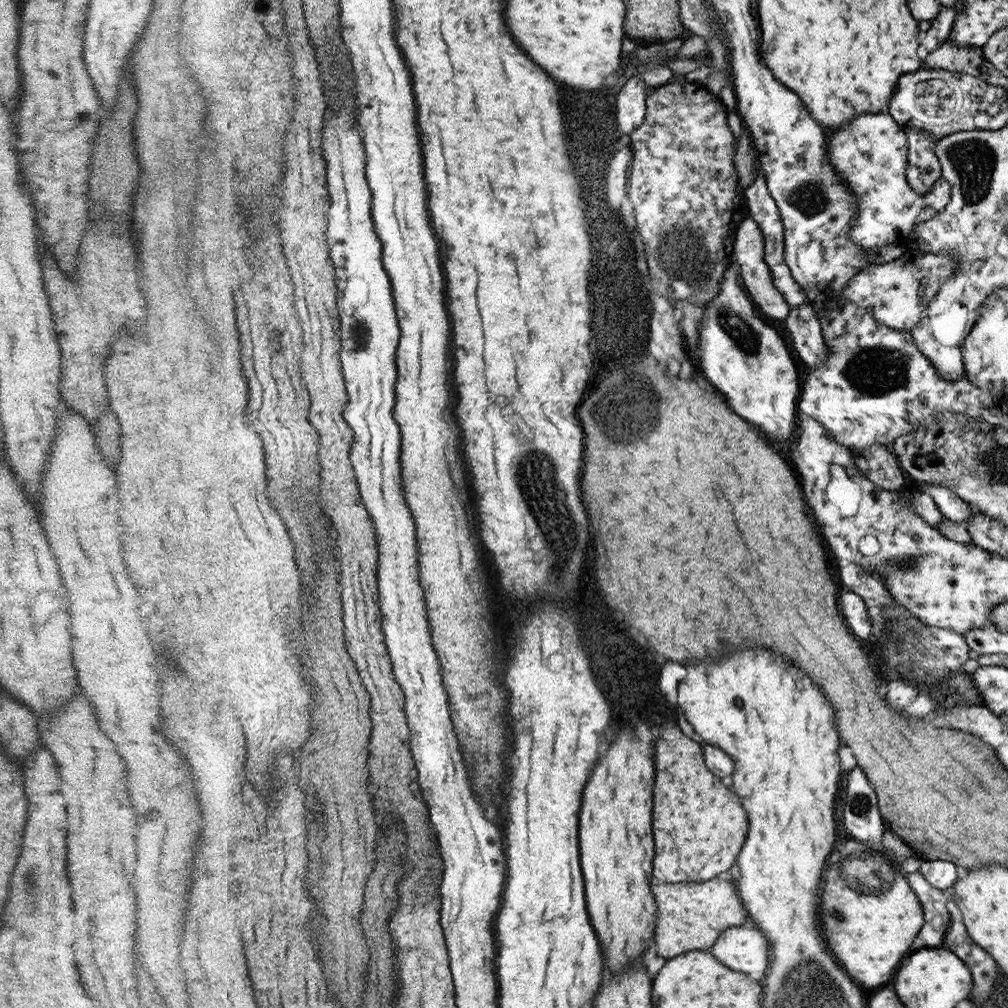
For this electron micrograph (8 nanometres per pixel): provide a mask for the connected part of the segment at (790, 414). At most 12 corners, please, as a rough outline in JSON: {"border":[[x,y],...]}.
{"border":[[732,264],[698,360],[732,410],[790,446],[800,374]]}

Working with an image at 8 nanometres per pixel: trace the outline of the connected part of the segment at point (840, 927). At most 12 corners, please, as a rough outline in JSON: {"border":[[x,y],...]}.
{"border":[[838,842],[822,922],[838,962],[878,988],[925,924],[867,843]]}

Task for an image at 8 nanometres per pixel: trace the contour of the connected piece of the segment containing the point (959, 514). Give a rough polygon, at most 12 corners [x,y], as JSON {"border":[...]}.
{"border":[[938,483],[931,499],[944,517],[967,525],[974,510]]}

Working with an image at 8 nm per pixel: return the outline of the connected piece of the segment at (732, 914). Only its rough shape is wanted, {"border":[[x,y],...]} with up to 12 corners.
{"border":[[728,880],[654,884],[662,958],[750,922]]}

